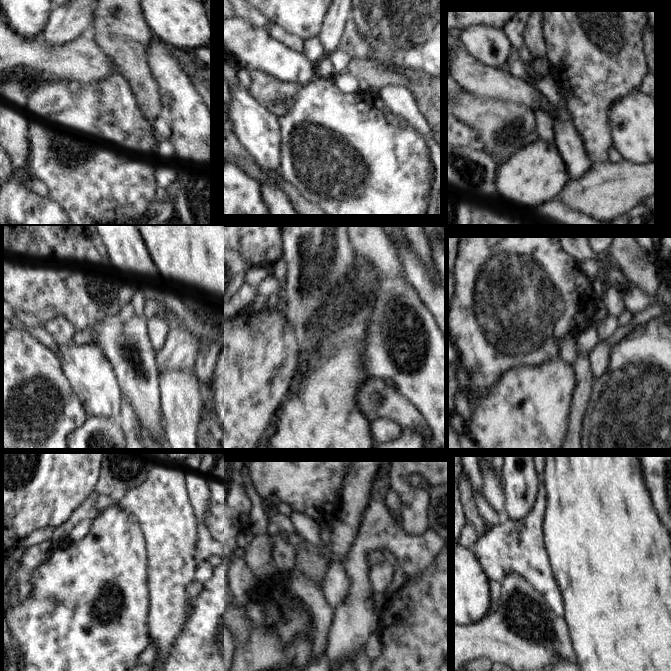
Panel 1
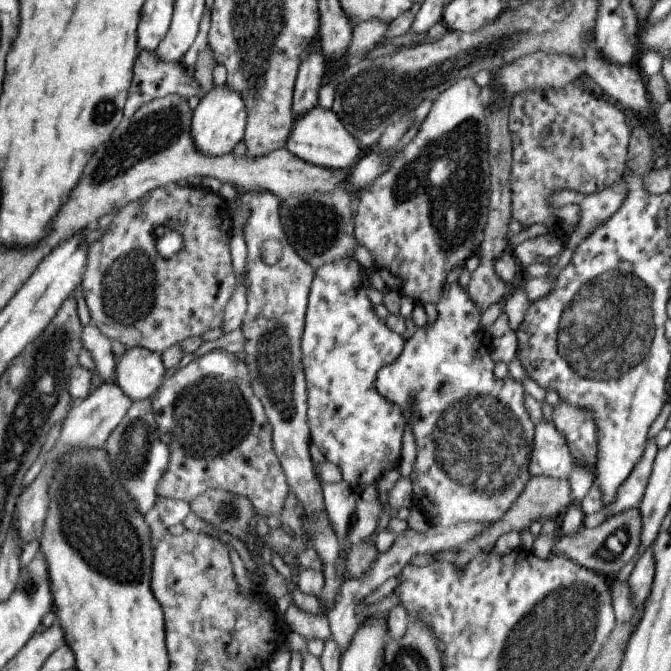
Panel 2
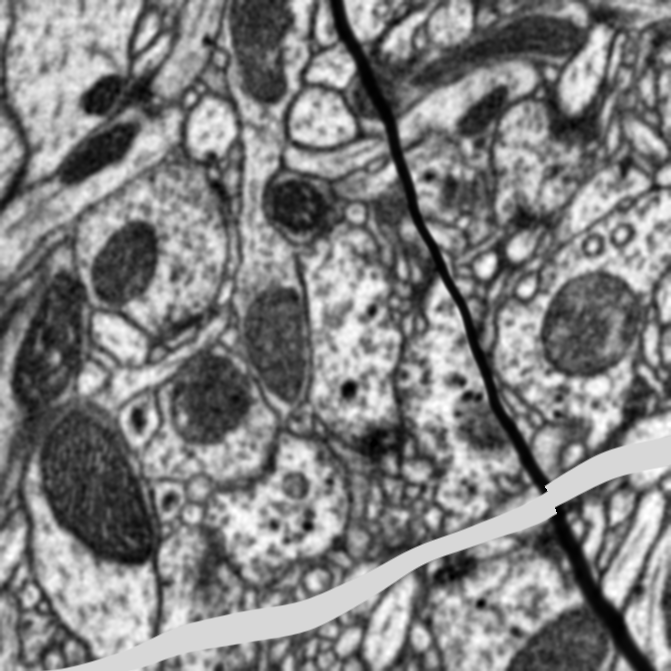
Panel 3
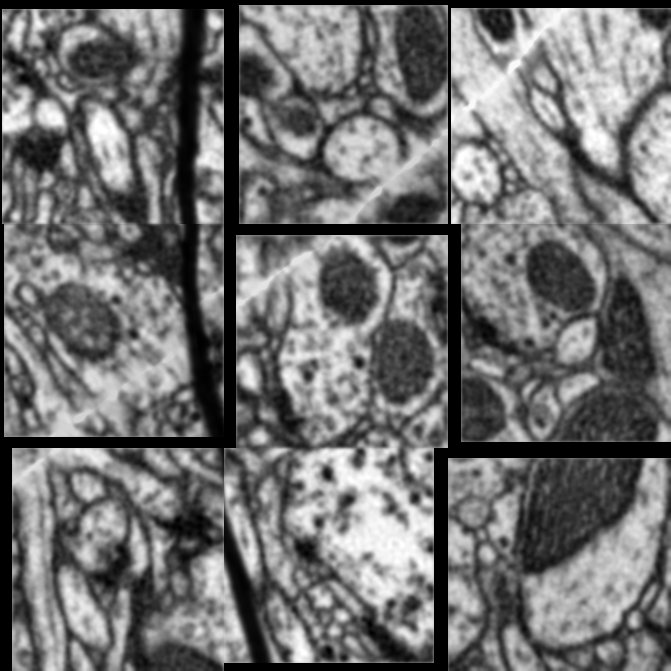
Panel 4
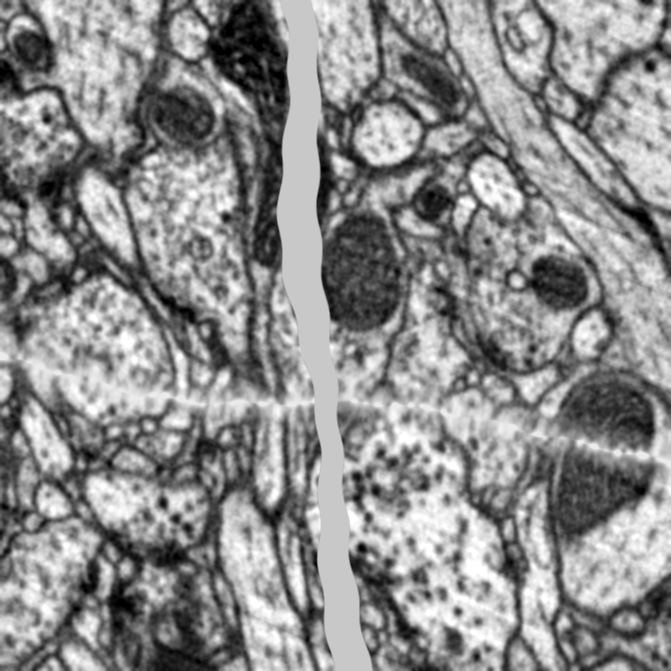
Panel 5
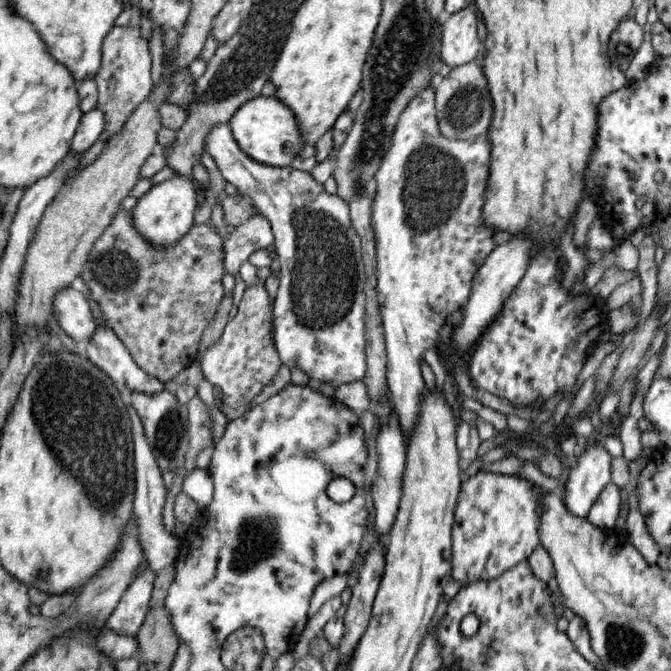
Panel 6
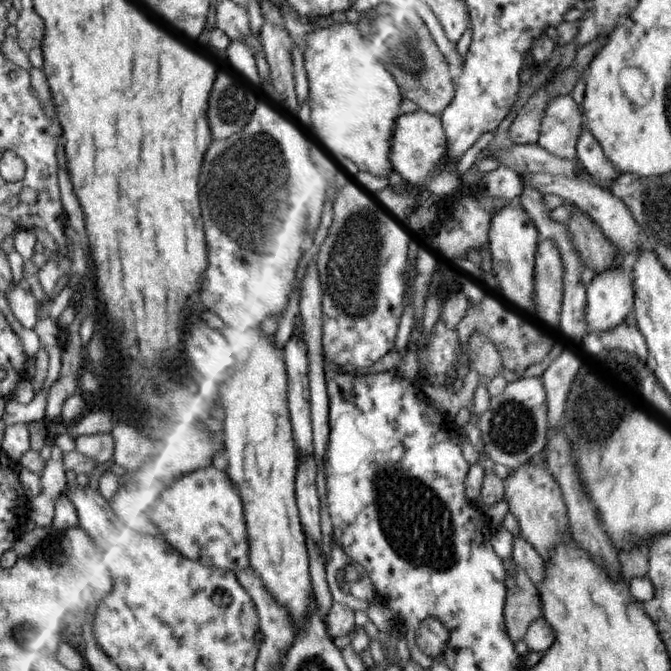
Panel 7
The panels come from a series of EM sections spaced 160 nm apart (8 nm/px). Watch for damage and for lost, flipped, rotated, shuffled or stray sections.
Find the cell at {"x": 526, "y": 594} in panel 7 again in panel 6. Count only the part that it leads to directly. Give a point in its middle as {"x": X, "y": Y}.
{"x": 157, "y": 642}

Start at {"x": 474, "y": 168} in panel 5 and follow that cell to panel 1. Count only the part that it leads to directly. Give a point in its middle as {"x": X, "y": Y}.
{"x": 461, "y": 590}

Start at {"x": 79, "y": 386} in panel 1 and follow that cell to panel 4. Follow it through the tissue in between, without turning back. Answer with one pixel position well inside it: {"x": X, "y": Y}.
{"x": 577, "y": 342}

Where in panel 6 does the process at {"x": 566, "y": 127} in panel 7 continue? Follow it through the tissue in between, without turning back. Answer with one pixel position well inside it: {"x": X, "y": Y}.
{"x": 125, "y": 80}

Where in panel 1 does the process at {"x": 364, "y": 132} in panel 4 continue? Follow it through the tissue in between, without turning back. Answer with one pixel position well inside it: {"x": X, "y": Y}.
{"x": 534, "y": 176}

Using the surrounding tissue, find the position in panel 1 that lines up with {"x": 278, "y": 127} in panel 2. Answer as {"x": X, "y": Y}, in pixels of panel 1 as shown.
{"x": 590, "y": 150}

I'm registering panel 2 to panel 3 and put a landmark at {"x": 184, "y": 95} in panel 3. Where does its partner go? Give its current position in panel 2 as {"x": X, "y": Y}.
{"x": 179, "y": 114}

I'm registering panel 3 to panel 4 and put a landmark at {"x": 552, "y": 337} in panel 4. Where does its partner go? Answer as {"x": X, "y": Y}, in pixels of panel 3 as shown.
{"x": 132, "y": 327}

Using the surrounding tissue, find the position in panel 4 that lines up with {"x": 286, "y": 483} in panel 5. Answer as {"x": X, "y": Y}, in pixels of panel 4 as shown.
{"x": 255, "y": 469}

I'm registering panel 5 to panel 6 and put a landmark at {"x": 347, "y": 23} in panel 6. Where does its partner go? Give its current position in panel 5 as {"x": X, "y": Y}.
{"x": 334, "y": 28}

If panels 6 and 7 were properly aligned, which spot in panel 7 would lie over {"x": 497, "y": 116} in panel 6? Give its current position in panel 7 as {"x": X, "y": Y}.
{"x": 187, "y": 111}

